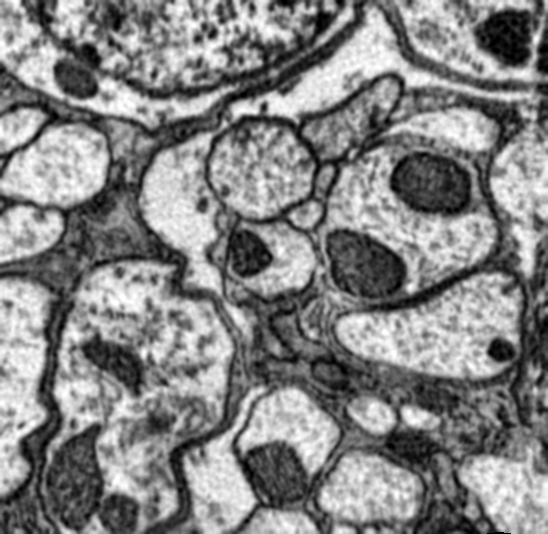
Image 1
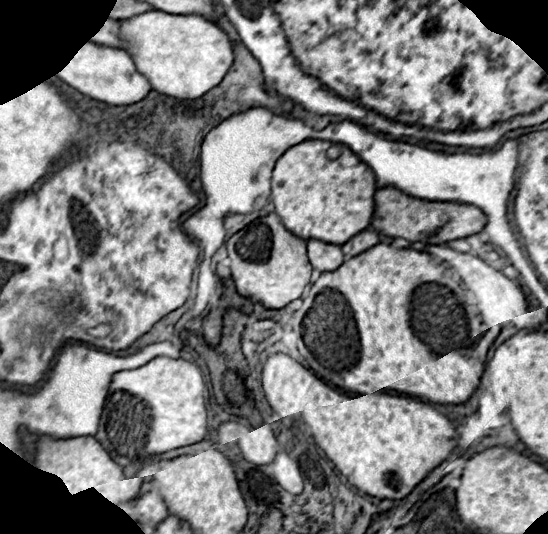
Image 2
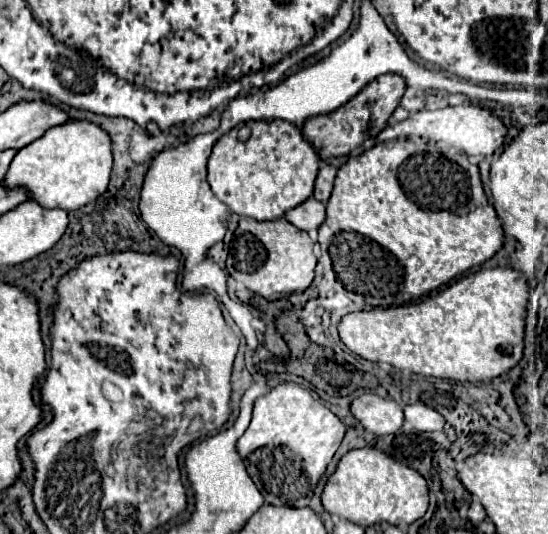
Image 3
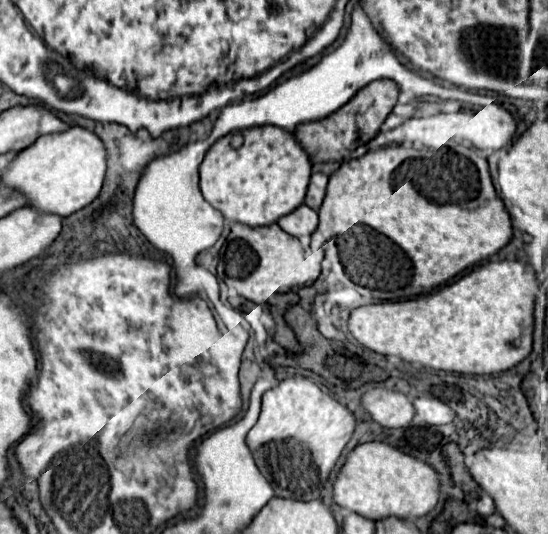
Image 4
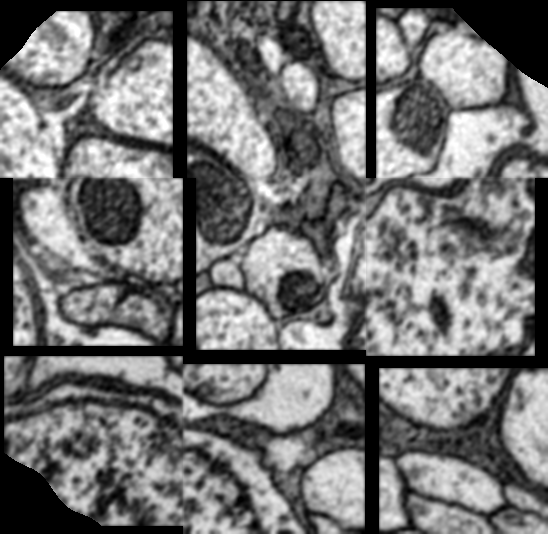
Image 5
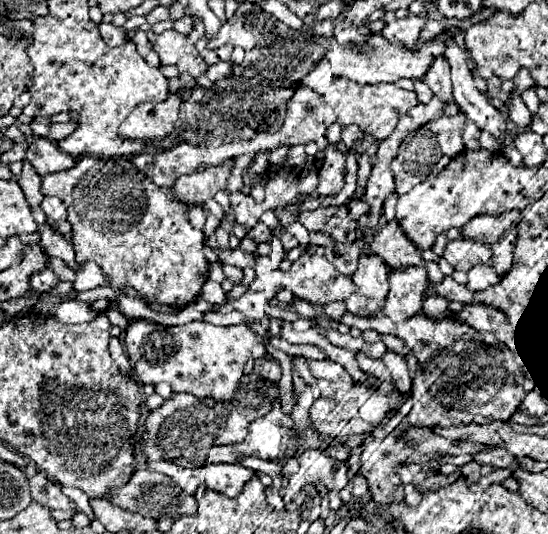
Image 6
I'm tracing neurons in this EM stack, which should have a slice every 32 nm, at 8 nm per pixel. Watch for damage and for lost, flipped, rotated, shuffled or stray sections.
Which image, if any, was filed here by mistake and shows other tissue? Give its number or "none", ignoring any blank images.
6

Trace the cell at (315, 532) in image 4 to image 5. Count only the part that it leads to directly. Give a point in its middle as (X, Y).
(470, 71)

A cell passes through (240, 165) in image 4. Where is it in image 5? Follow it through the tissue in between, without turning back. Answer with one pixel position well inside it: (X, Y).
(225, 329)

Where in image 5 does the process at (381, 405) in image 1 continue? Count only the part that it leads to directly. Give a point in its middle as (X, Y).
(299, 82)

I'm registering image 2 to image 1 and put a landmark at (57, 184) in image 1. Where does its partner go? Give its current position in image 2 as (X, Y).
(163, 62)

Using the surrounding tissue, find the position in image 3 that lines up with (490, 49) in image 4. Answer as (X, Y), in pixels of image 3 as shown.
(498, 43)

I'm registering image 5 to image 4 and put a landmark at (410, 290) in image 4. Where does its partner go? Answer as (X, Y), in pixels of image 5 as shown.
(205, 158)

